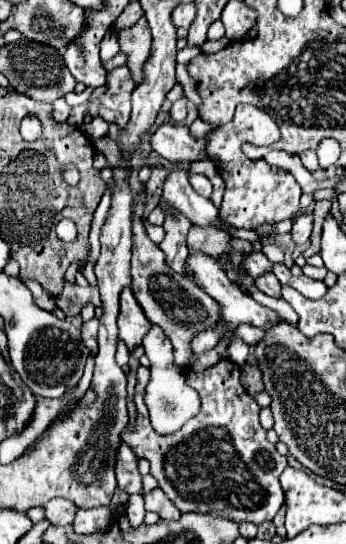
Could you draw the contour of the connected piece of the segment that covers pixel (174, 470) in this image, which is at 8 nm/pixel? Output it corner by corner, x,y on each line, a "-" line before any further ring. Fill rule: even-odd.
224,359
216,367
196,375
188,373
188,383
198,391
202,399
200,413
190,419
178,433
174,435
158,435
150,421
148,411
144,405
144,389
148,383
148,367
138,367
138,385
134,393
134,405
136,405
136,425
134,431
126,431
122,439
130,445
134,455
138,459
150,461
150,475
158,479
160,489
168,495
168,499
182,511
182,513
210,513
240,521
252,521
256,525
264,521
272,521
274,515
280,511
284,501
284,491
280,487
280,475
286,469
286,457
276,451
276,447
266,439
266,429
258,421
260,407
256,401
246,393
246,389
240,383
240,367
232,361

